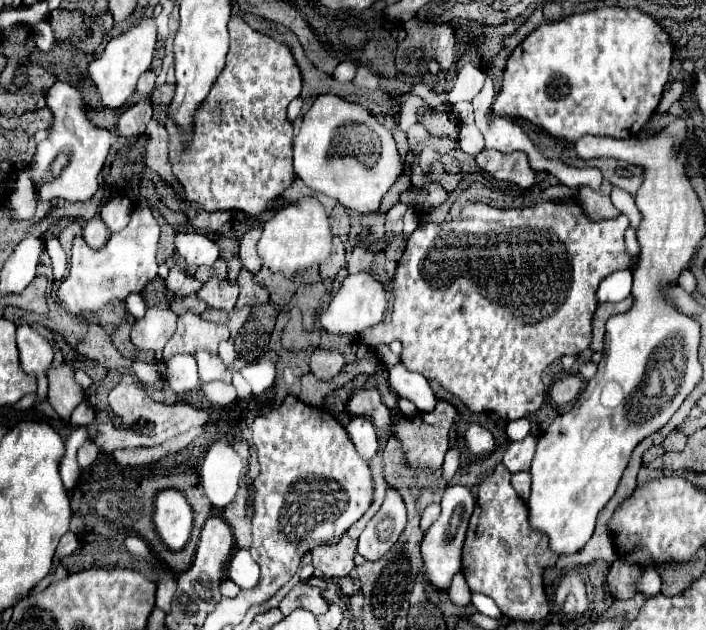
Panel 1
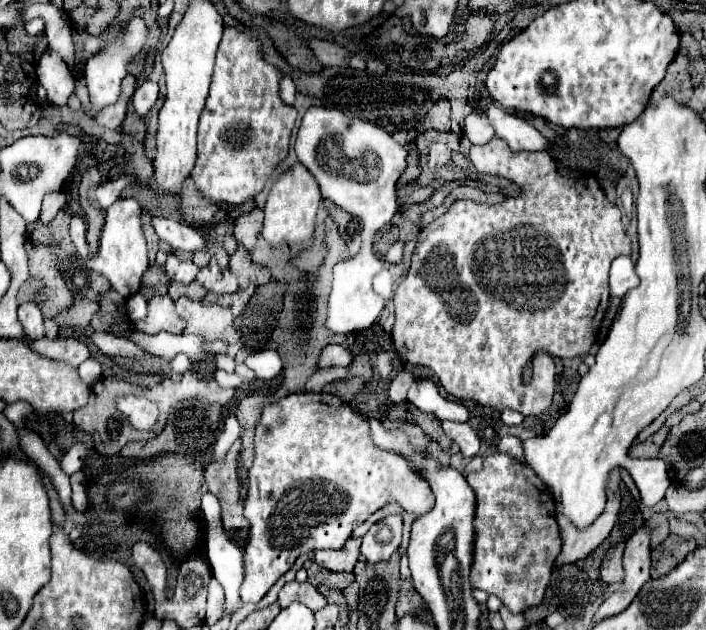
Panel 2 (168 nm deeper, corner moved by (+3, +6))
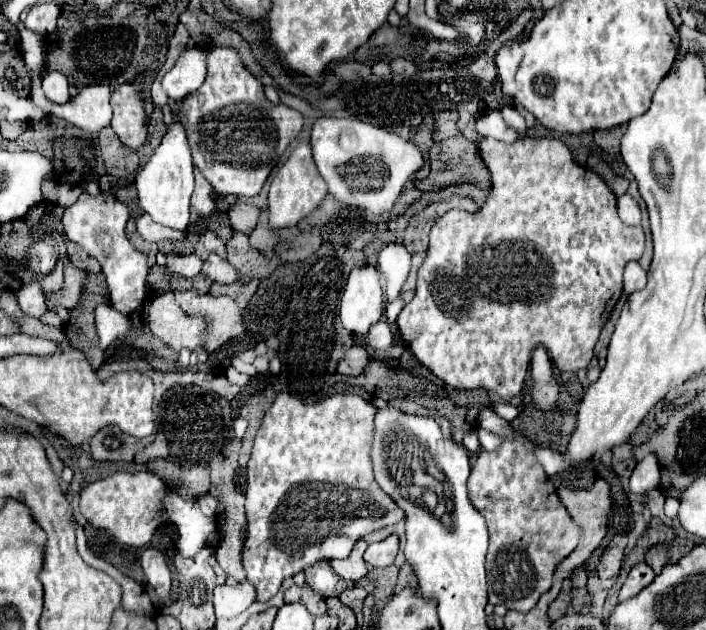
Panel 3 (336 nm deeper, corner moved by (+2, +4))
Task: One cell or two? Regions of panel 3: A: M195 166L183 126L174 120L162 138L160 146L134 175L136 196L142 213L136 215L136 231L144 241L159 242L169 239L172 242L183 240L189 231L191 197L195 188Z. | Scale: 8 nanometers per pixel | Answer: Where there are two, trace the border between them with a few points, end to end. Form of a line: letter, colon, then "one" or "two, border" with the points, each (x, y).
A: two, border (142, 212), (145, 211), (156, 222), (160, 222), (184, 234)

